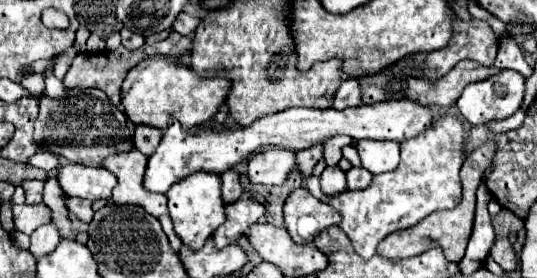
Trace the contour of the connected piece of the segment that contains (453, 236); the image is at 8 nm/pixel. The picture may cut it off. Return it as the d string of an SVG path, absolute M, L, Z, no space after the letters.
M472 175L472 199L462 199L450 211L430 213L420 223L416 223L416 225L412 225L408 229L402 229L402 231L394 231L392 235L388 235L386 239L382 239L378 243L378 253L382 257L388 257L388 259L406 259L406 257L412 257L412 255L420 255L426 249L442 247L448 261L460 261L464 257L466 243L470 239L472 225L474 225L474 205L476 205L476 189L478 189L478 185L480 185L480 177Z

